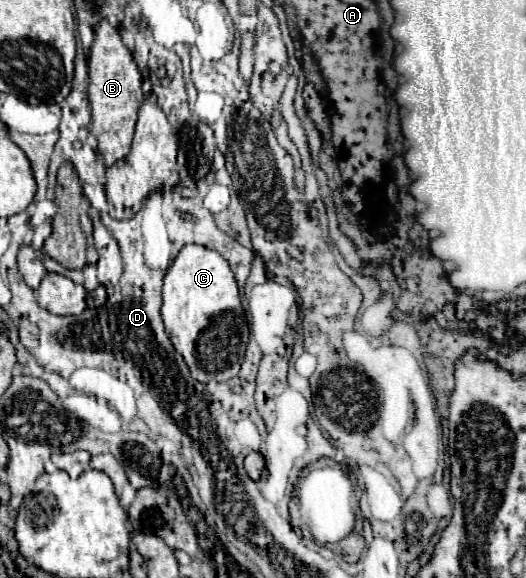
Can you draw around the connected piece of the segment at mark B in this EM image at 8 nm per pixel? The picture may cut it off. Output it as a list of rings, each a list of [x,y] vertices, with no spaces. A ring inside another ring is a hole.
[[[106,19],[94,29],[94,43],[88,55],[88,99],[92,103],[92,133],[96,137],[96,149],[104,155],[106,167],[128,155],[136,111],[144,99],[142,93],[142,75],[138,65],[130,53],[130,49],[122,43],[120,31],[112,27]]]

